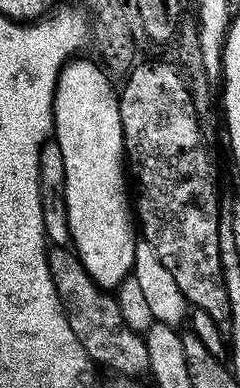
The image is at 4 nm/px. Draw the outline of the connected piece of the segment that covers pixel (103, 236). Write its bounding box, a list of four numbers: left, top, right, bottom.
[53,59,137,291]

